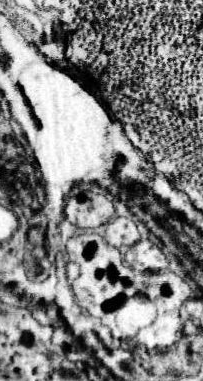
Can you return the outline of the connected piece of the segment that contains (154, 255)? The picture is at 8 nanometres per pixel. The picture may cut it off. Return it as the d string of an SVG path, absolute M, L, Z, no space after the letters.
M140 240L130 246L124 258L138 272L162 272L168 266L164 252L150 240Z

